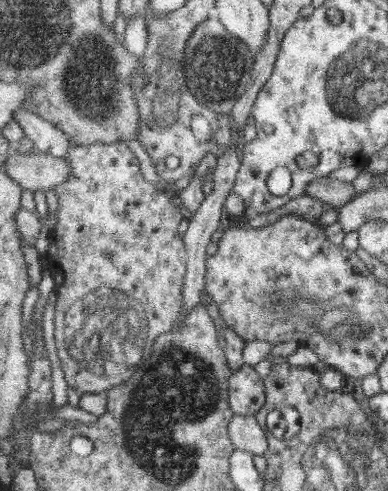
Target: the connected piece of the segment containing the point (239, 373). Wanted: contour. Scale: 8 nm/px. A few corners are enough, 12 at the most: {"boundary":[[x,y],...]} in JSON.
{"boundary":[[244,364],[230,377],[230,406],[252,415],[266,403],[265,377]]}

